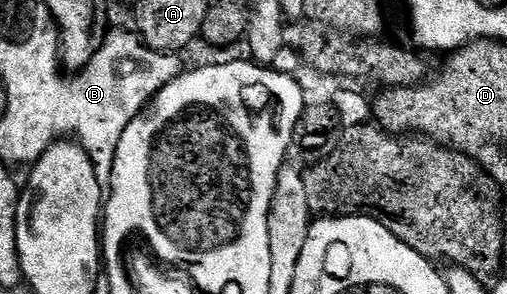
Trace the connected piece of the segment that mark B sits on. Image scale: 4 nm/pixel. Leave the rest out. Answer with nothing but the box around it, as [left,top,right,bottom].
[66,31,184,181]

